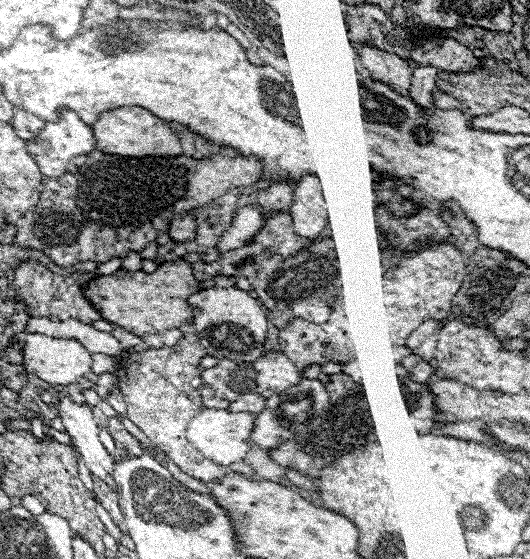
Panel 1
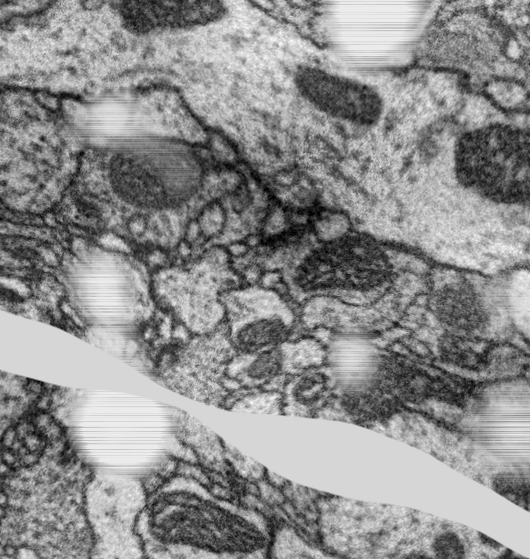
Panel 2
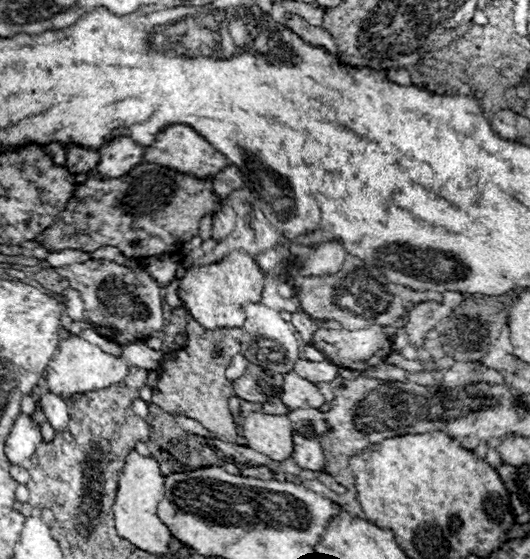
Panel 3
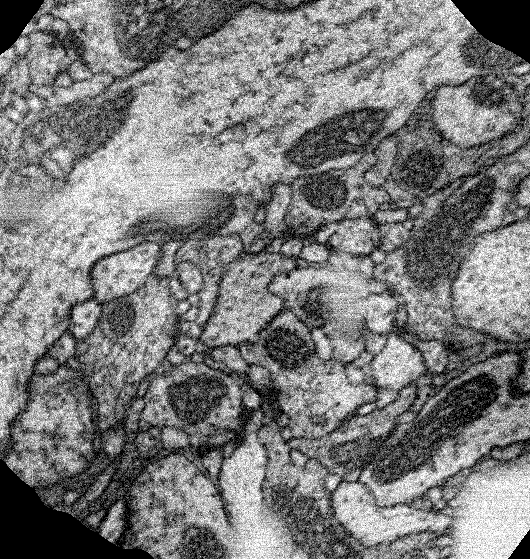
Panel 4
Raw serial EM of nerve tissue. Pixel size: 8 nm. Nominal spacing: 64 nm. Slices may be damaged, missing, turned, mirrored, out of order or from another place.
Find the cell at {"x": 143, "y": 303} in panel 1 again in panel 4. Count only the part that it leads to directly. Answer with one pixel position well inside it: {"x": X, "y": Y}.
{"x": 244, "y": 308}

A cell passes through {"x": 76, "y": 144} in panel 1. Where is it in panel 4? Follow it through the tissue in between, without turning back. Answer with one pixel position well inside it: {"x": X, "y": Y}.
{"x": 85, "y": 318}

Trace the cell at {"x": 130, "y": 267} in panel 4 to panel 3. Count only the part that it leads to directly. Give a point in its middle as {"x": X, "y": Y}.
{"x": 179, "y": 146}

